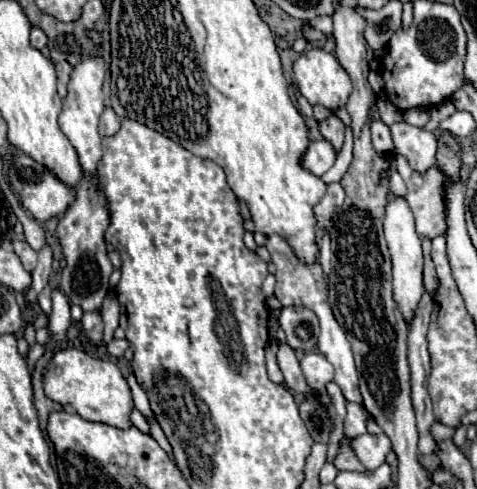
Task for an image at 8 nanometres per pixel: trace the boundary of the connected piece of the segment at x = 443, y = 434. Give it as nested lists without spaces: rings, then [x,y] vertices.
[[[435,422],[435,424],[431,426],[431,432],[433,432],[433,438],[439,442],[439,440],[449,440],[449,438],[453,438],[455,428],[445,426],[445,424],[441,424],[441,422]]]

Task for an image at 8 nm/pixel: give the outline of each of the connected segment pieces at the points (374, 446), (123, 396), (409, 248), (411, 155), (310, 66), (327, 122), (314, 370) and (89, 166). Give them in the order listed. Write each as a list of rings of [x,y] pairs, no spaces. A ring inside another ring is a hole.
[[[363,434],[359,438],[351,440],[353,450],[357,452],[357,458],[361,460],[361,464],[369,470],[379,468],[385,462],[385,456],[391,452],[391,440],[387,438],[387,434]]]
[[[69,348],[57,352],[51,358],[45,374],[45,394],[65,408],[69,404],[79,416],[91,422],[105,422],[117,428],[133,426],[129,414],[135,408],[135,404],[133,404],[131,388],[123,378],[121,370],[113,362],[93,358],[83,350]]]
[[[389,192],[387,208],[385,208],[385,238],[389,244],[389,254],[393,260],[393,296],[399,304],[403,318],[409,322],[419,296],[425,292],[423,288],[423,254],[421,254],[421,236],[415,230],[413,212],[403,196],[395,196]]]
[[[401,122],[401,124],[391,126],[391,134],[397,146],[397,154],[405,156],[409,166],[415,172],[425,174],[429,168],[437,166],[437,158],[435,158],[437,136],[433,132]]]
[[[323,48],[303,52],[293,66],[293,74],[301,94],[311,106],[323,104],[327,110],[337,110],[347,104],[351,78],[331,52]]]
[[[329,114],[325,120],[319,122],[319,132],[325,140],[329,140],[337,150],[343,146],[343,134],[345,134],[345,124],[335,116]]]
[[[313,352],[305,354],[305,358],[301,360],[301,368],[307,378],[307,384],[315,390],[325,388],[333,380],[333,368],[323,354],[313,354]]]
[[[87,56],[83,58],[71,72],[71,80],[67,86],[67,96],[63,100],[63,112],[59,114],[59,126],[63,134],[69,138],[71,146],[75,148],[81,168],[85,172],[95,174],[97,162],[103,156],[101,150],[101,136],[97,132],[99,116],[105,108],[105,94],[103,94],[103,80],[105,80],[105,60],[101,56]]]

